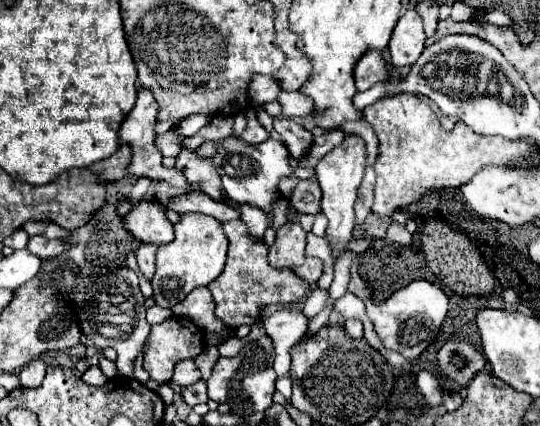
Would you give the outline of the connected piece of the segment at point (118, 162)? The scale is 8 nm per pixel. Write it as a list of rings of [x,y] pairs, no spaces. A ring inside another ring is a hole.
[[[122,144],[118,148],[118,152],[114,152],[110,158],[96,162],[90,166],[90,170],[94,170],[98,176],[102,176],[108,182],[114,180],[122,180],[128,176],[128,166],[130,166],[130,144]]]

